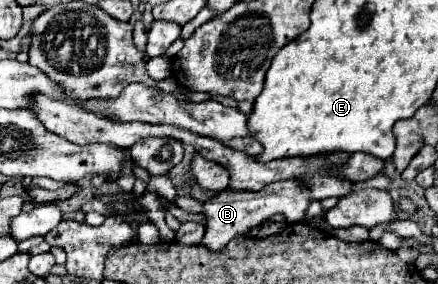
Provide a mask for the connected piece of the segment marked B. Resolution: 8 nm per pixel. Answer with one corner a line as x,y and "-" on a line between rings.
280,180
258,192
224,190
202,204
202,214
206,216
206,234
202,244
208,246
210,250
222,250
234,236
246,234
250,228
260,226
264,220
278,212
284,214
288,222
300,222
304,218
306,208
312,202
310,192
312,192
310,186
306,186
300,180

